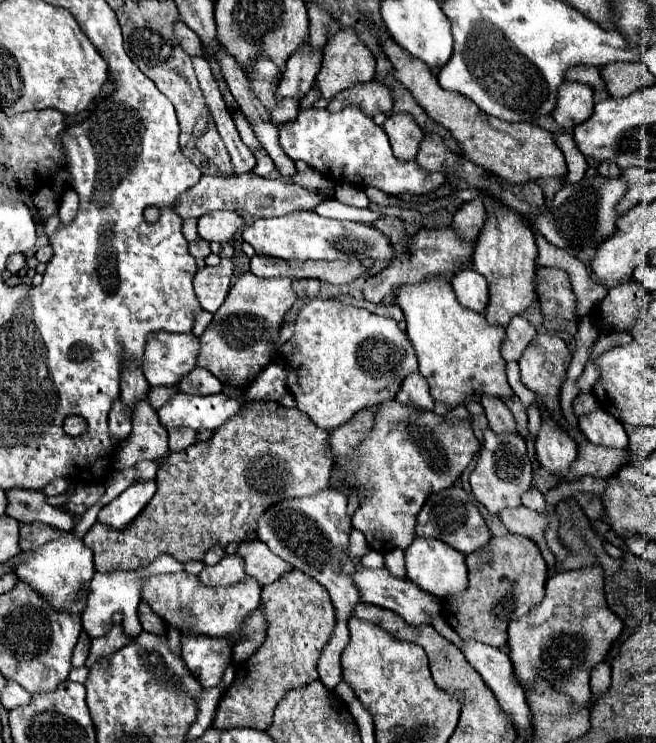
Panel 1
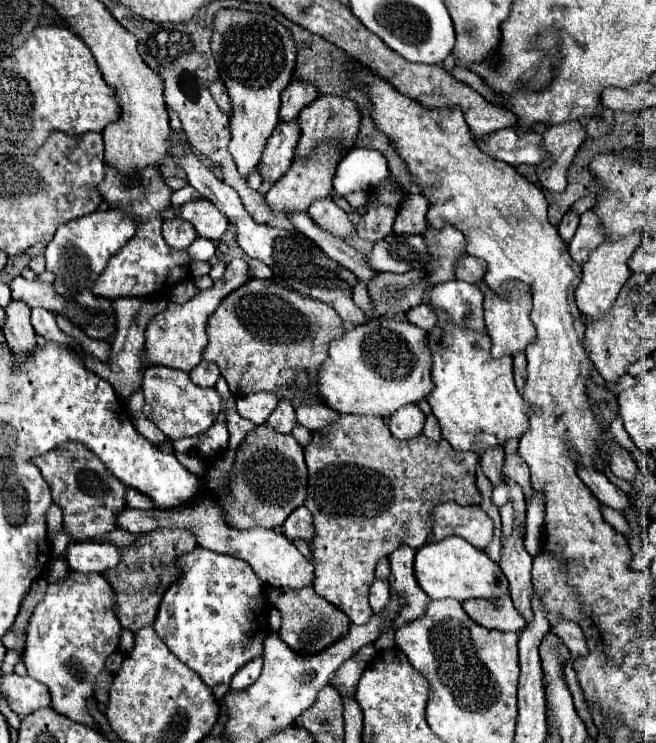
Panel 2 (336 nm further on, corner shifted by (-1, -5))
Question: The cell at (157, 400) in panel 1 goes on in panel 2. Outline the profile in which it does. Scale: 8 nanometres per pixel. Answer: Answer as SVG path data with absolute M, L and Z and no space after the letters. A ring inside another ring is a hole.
M148 366L144 372L142 392L146 396L146 404L142 414L154 422L170 440L180 440L186 436L196 436L208 430L214 418L220 412L220 394L216 388L200 388L190 376L182 370L164 368L164 366Z

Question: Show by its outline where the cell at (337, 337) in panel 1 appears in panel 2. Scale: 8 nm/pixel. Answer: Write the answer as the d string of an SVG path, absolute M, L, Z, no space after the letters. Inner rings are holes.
M380 318L368 320L330 342L330 358L318 372L318 390L324 404L340 414L390 418L398 408L418 404L432 392L430 372L432 354L426 330L400 318Z

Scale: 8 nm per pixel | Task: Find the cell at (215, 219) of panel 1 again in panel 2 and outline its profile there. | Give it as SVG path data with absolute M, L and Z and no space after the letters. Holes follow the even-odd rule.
M206 198L184 202L180 206L178 216L182 216L182 220L190 222L194 226L194 230L198 232L198 236L208 238L212 242L218 242L228 228L228 218Z

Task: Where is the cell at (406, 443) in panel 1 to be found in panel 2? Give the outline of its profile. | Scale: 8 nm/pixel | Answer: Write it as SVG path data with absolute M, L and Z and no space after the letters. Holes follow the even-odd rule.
M400 546L396 552L390 554L392 574L388 582L400 602L400 612L394 620L394 628L404 626L406 622L412 622L414 618L420 618L422 614L426 614L426 606L430 602L430 596L426 596L416 582L414 554L416 550L408 546Z

